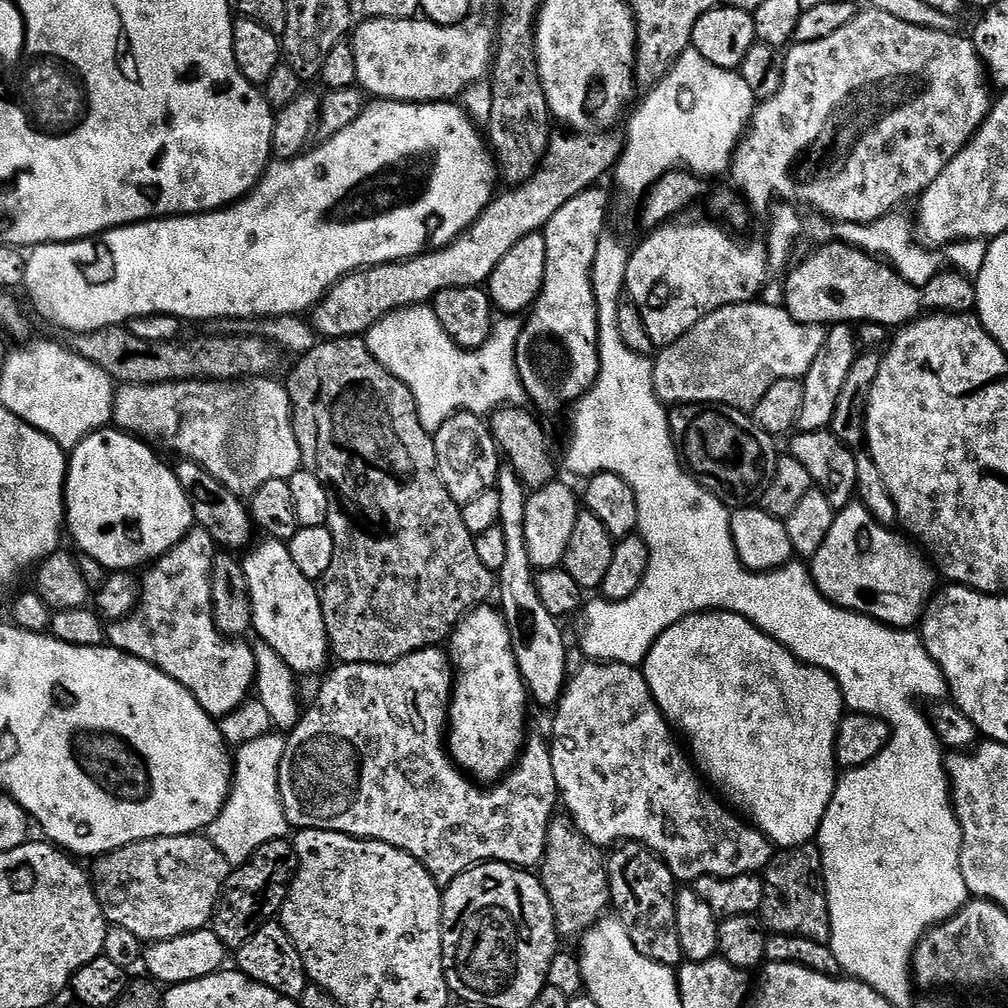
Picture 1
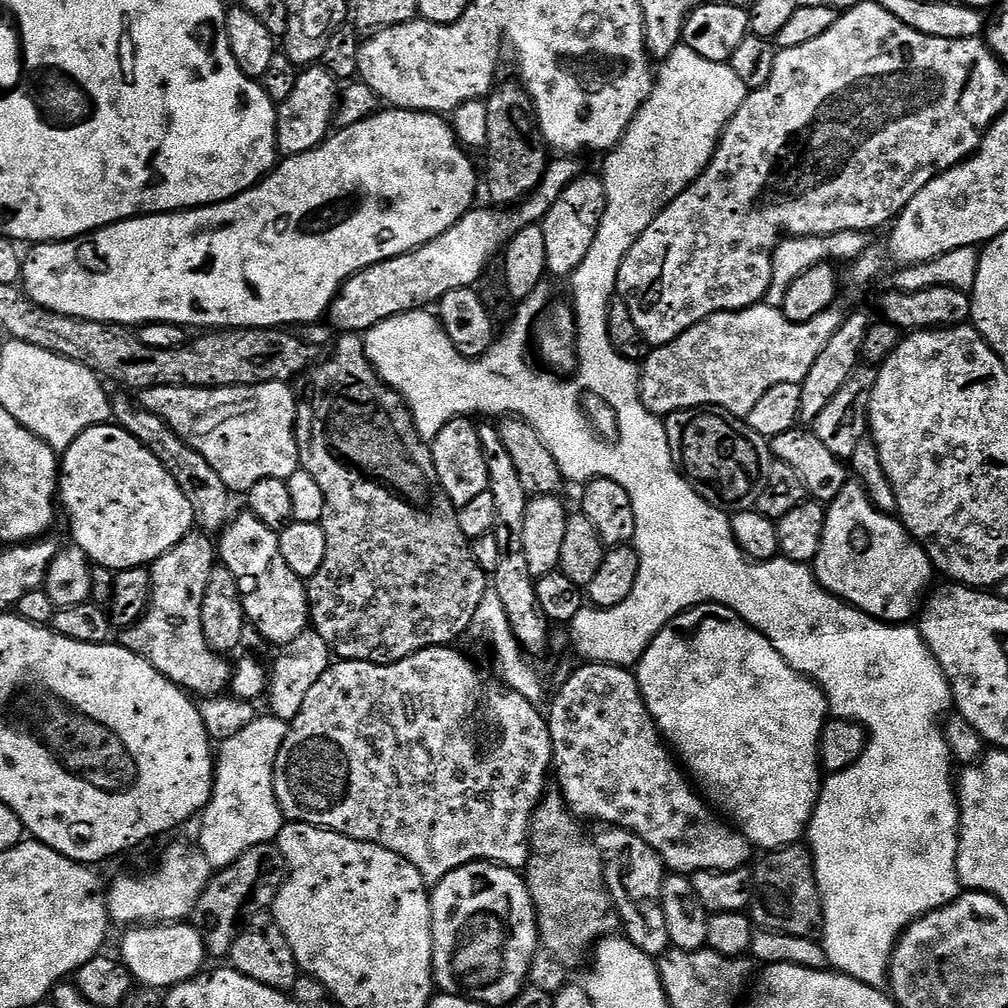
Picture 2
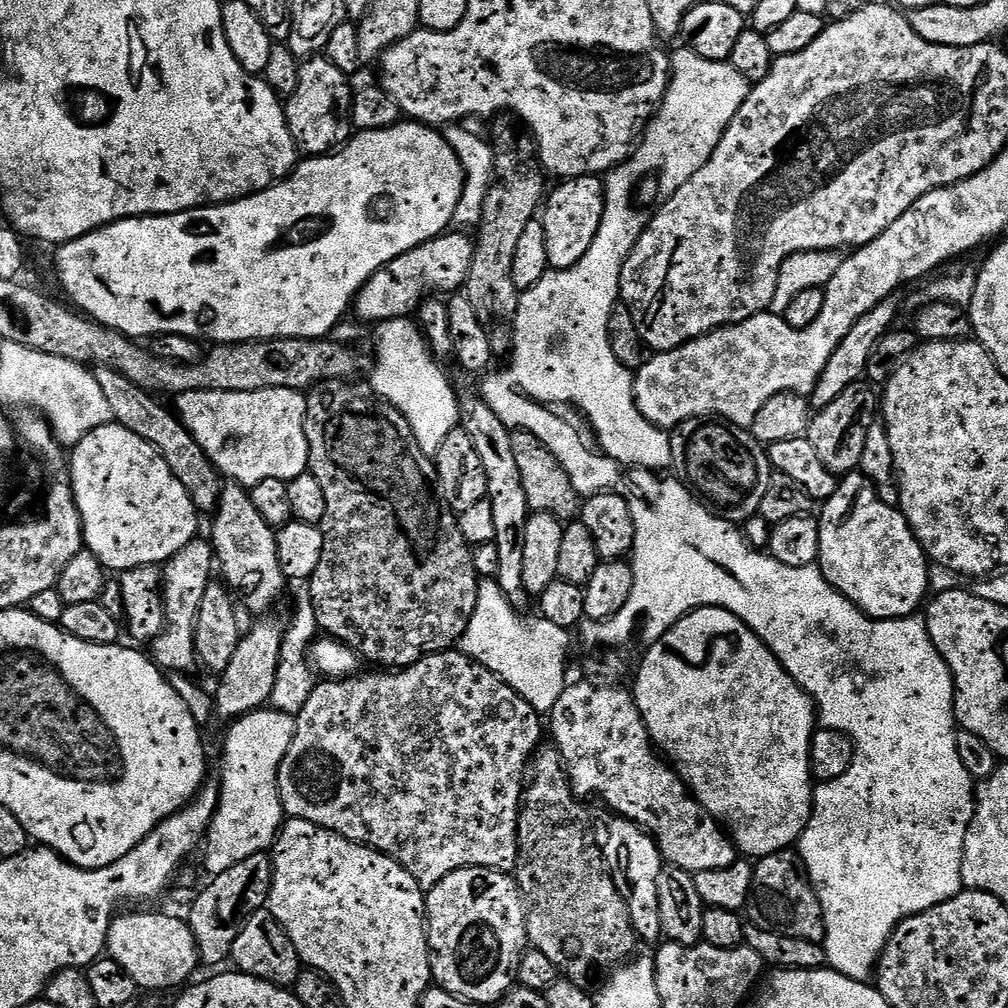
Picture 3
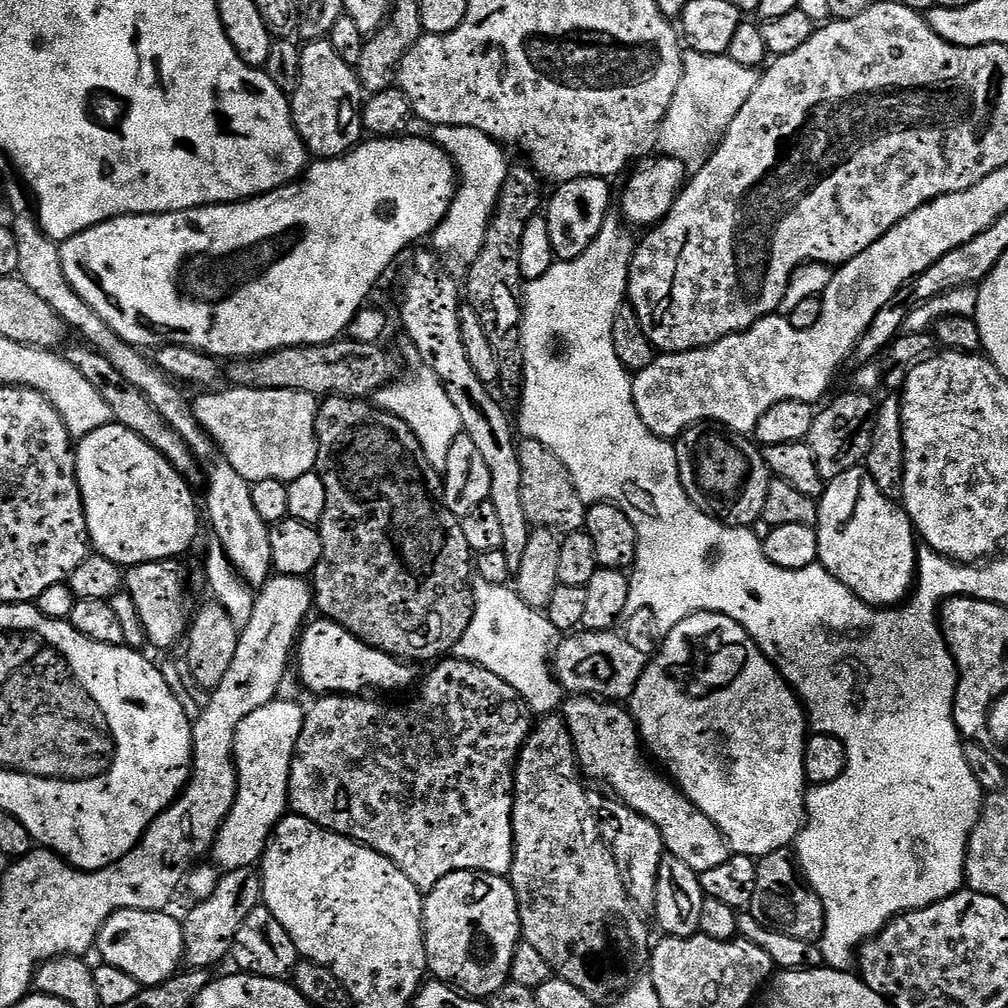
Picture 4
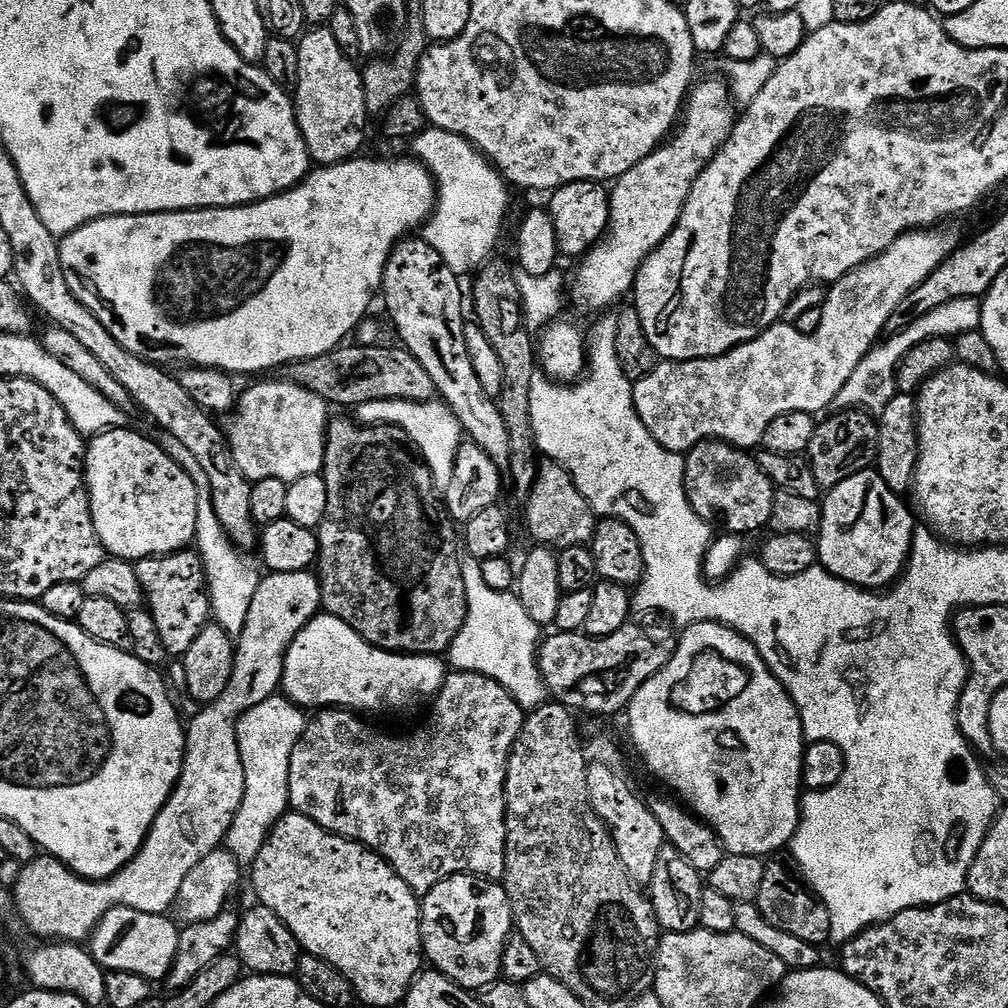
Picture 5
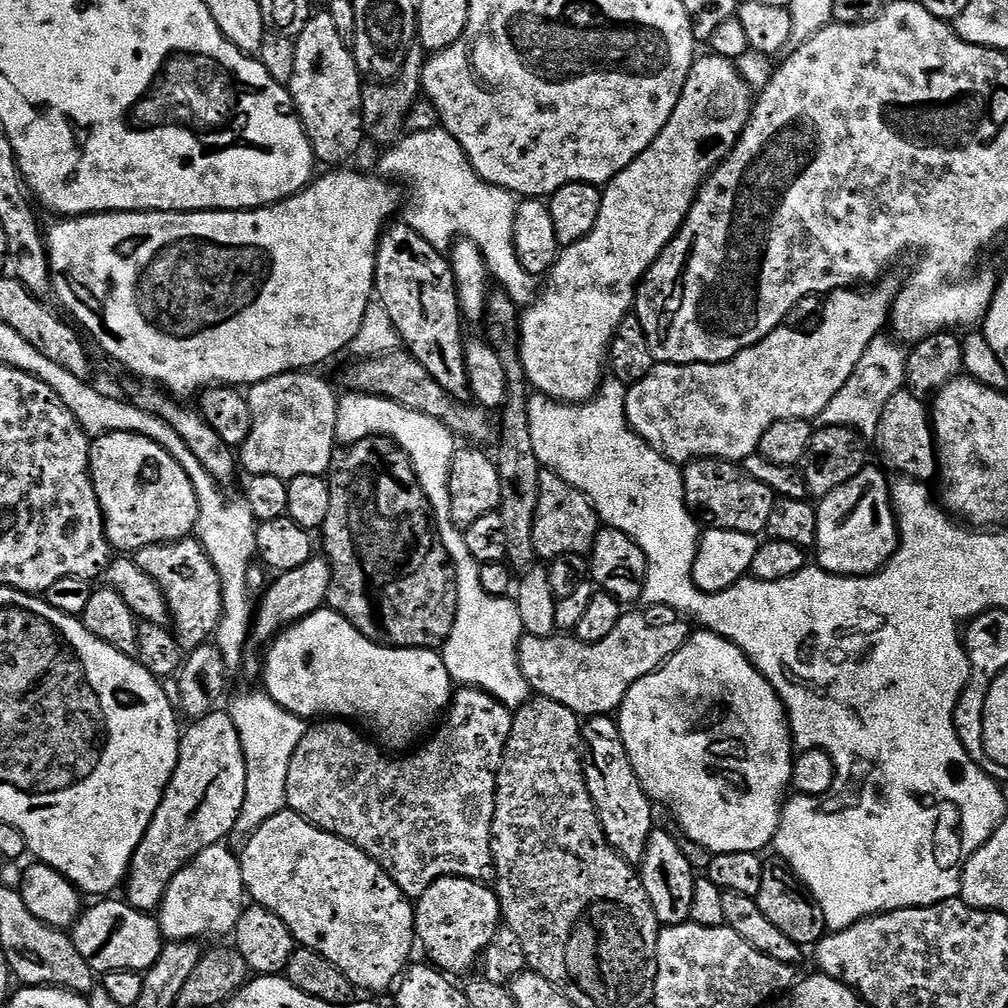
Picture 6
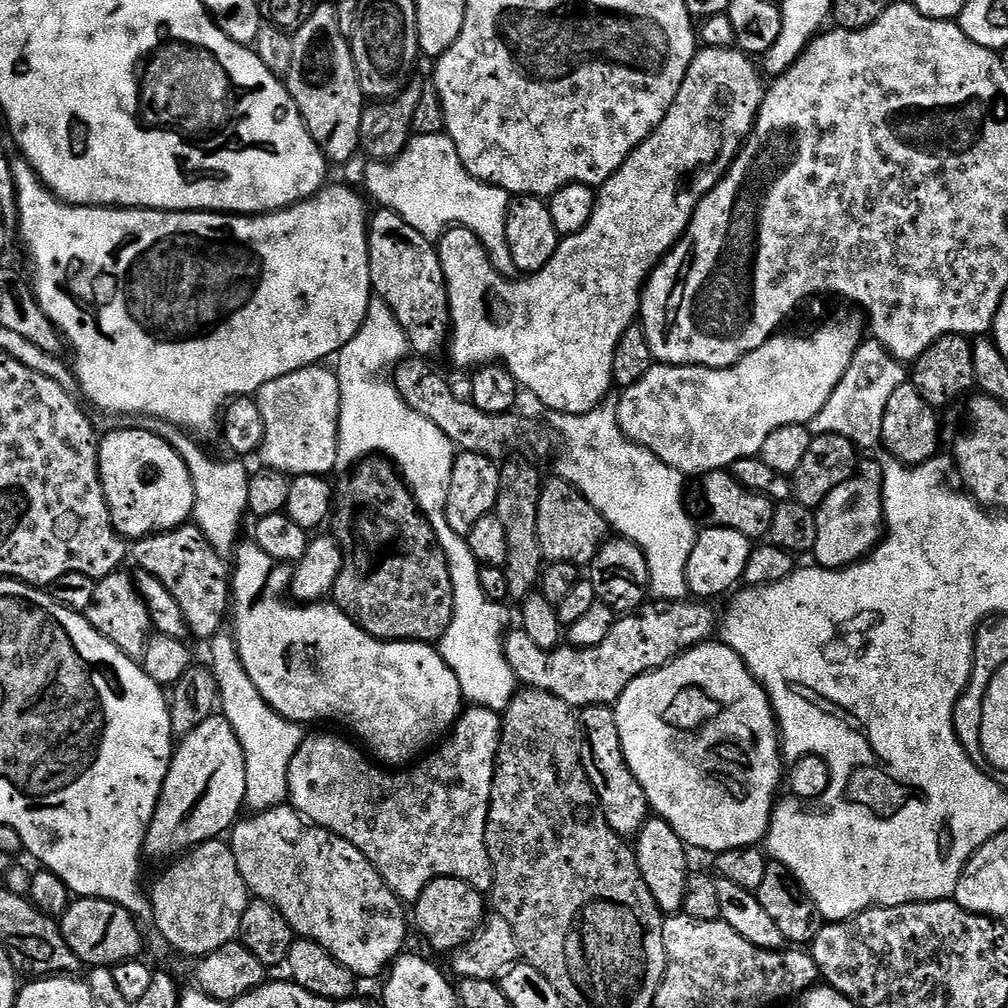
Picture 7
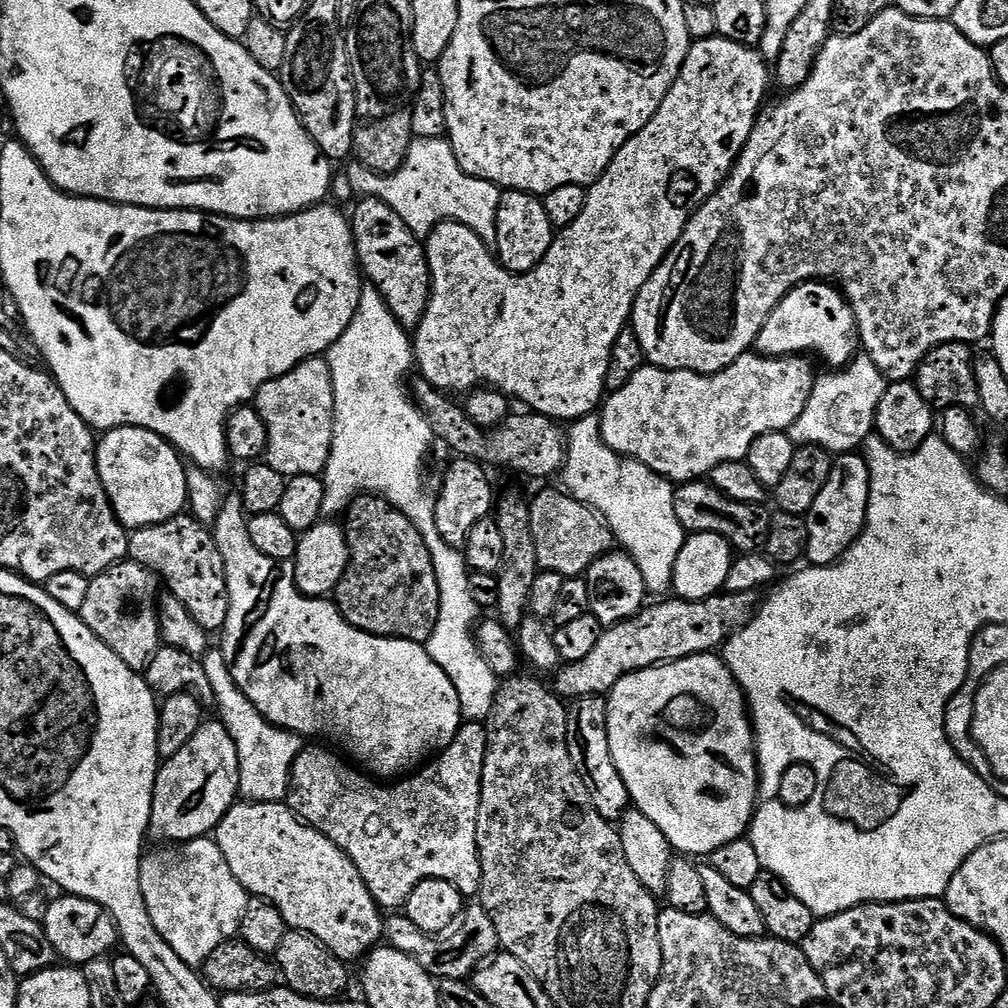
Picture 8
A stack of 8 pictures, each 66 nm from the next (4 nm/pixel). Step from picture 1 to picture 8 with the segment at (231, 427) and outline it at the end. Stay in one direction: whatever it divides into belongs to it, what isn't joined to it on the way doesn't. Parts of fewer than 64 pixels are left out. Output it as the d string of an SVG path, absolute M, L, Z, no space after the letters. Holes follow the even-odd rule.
M313 358L285 376L274 378L256 393L254 407L268 426L267 463L282 475L320 476L332 455L337 430L337 398L327 359Z

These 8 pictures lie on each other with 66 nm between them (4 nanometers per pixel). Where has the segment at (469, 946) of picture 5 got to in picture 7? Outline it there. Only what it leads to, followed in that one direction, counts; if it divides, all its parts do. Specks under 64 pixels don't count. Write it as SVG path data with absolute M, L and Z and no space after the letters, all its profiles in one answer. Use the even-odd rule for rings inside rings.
M440 876L437 880L431 880L414 902L414 924L415 927L416 924L420 927L420 932L428 939L430 947L452 954L467 944L483 925L486 919L484 904L486 908L485 897L477 888L471 888L465 880L455 880L453 876Z

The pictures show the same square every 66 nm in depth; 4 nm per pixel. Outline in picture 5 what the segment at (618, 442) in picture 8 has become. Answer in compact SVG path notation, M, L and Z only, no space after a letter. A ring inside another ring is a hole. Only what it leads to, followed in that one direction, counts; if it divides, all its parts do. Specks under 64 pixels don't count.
M913 230L902 234L884 252L837 280L827 289L828 297L820 308L820 325L813 332L799 332L791 323L777 322L752 340L720 356L657 363L653 372L633 383L632 397L638 418L642 418L646 430L661 448L684 454L695 444L709 438L723 440L736 448L752 450L760 444L761 434L774 418L790 412L820 414L831 409L835 396L855 367L881 339L880 330L888 319L898 312L906 297L952 253L954 241L946 233L936 231L940 230Z

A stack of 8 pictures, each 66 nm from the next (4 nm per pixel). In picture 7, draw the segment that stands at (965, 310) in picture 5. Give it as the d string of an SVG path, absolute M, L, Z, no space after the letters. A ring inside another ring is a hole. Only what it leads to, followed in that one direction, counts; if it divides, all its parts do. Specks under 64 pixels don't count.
M874 338L861 341L841 382L835 387L826 406L808 423L813 435L846 437L859 449L872 448L881 443L882 418L890 395L907 381L908 374L899 361L893 359Z

